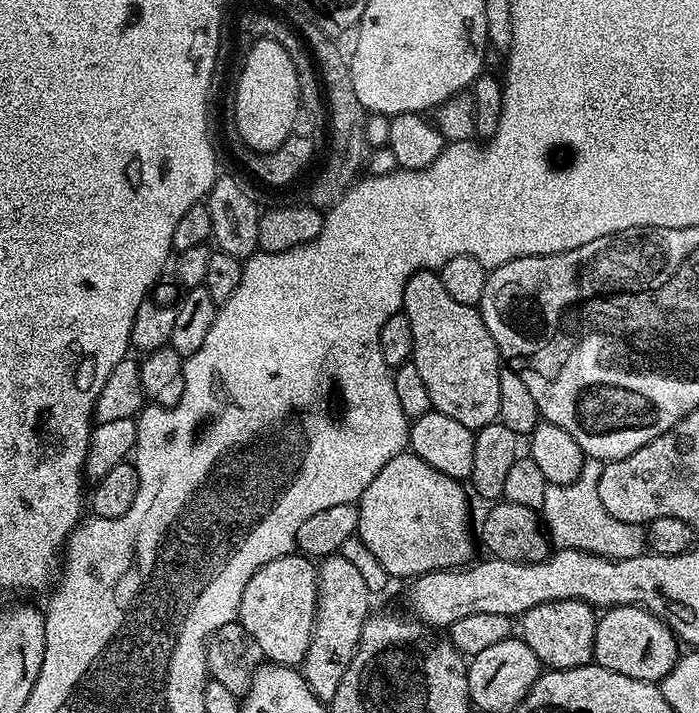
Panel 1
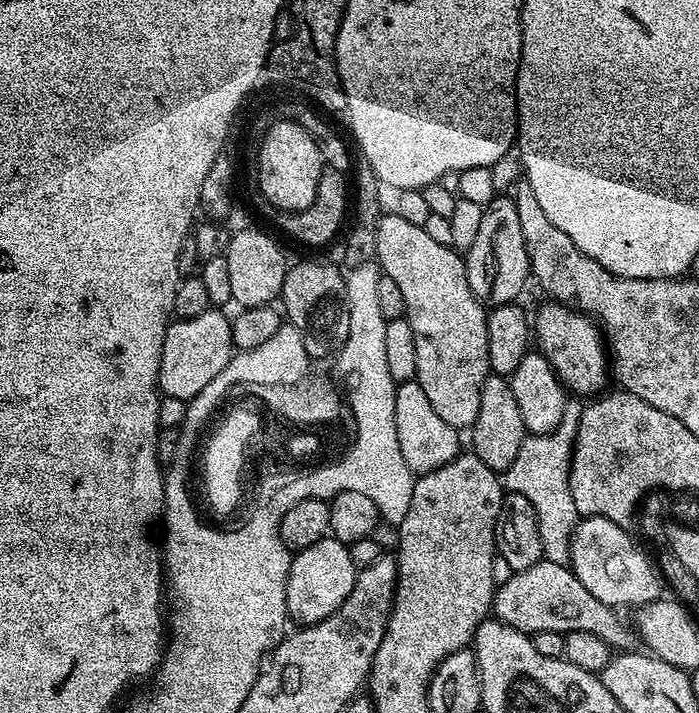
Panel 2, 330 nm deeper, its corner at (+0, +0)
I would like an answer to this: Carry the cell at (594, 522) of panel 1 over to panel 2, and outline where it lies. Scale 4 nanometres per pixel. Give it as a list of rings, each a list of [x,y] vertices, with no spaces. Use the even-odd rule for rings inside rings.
[[[572,406],[565,407],[562,422],[554,426],[550,434],[525,435],[518,458],[502,474],[502,484],[509,492],[517,492],[530,498],[534,514],[538,518],[538,534],[542,542],[544,559],[559,564],[570,561],[572,535],[581,519],[570,495],[570,466],[572,465],[572,446],[576,442],[576,427],[580,421],[579,411]]]

